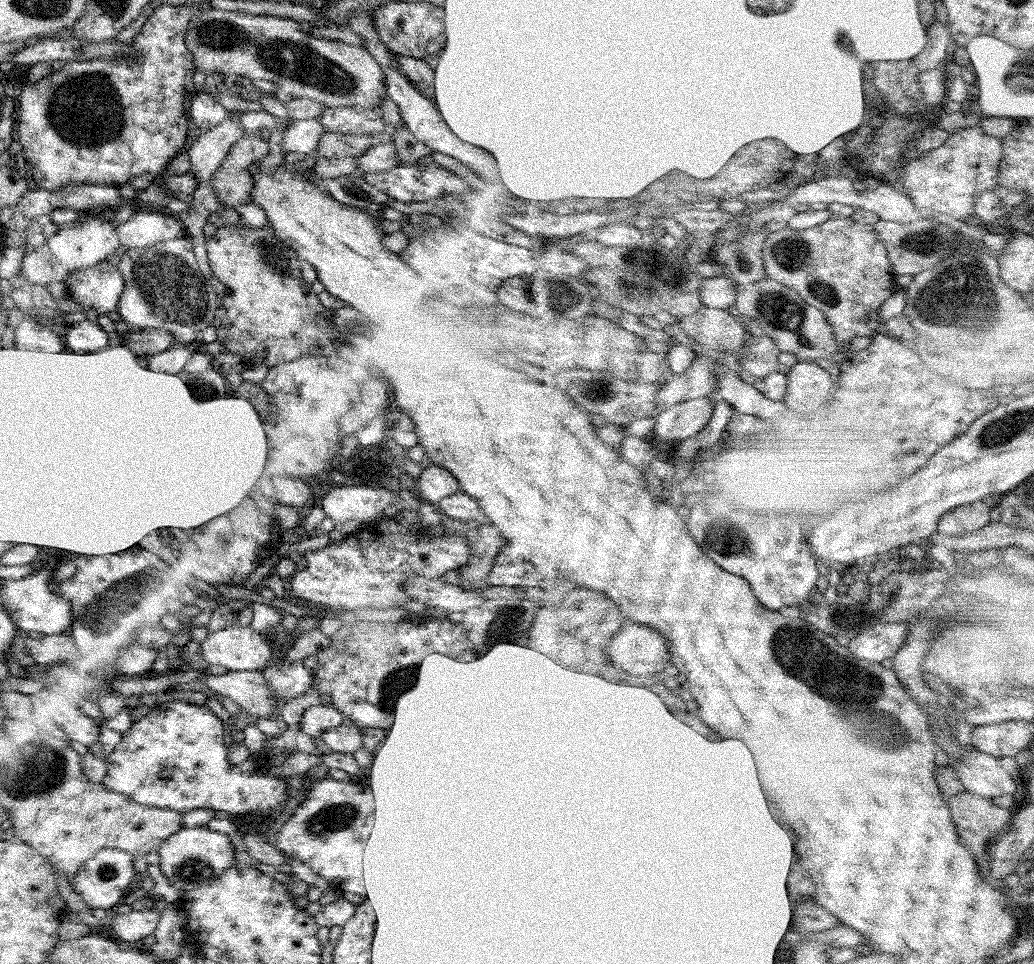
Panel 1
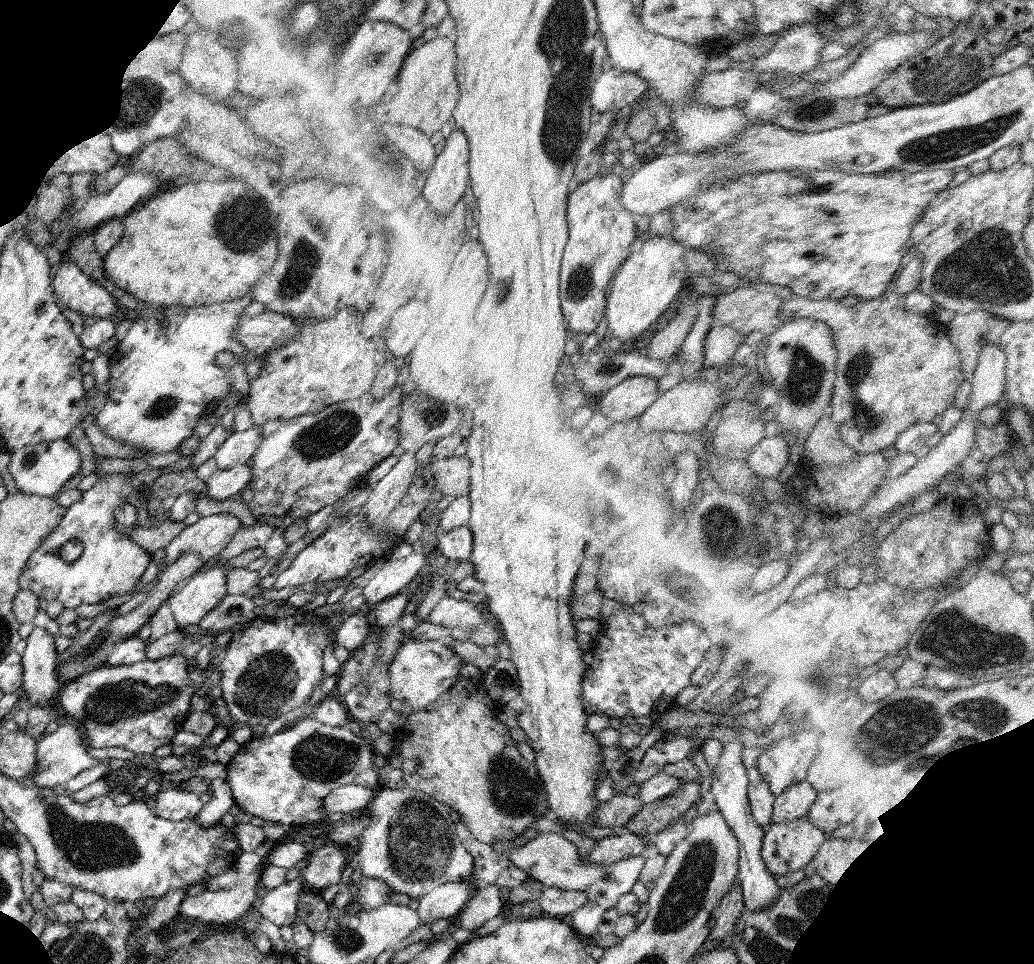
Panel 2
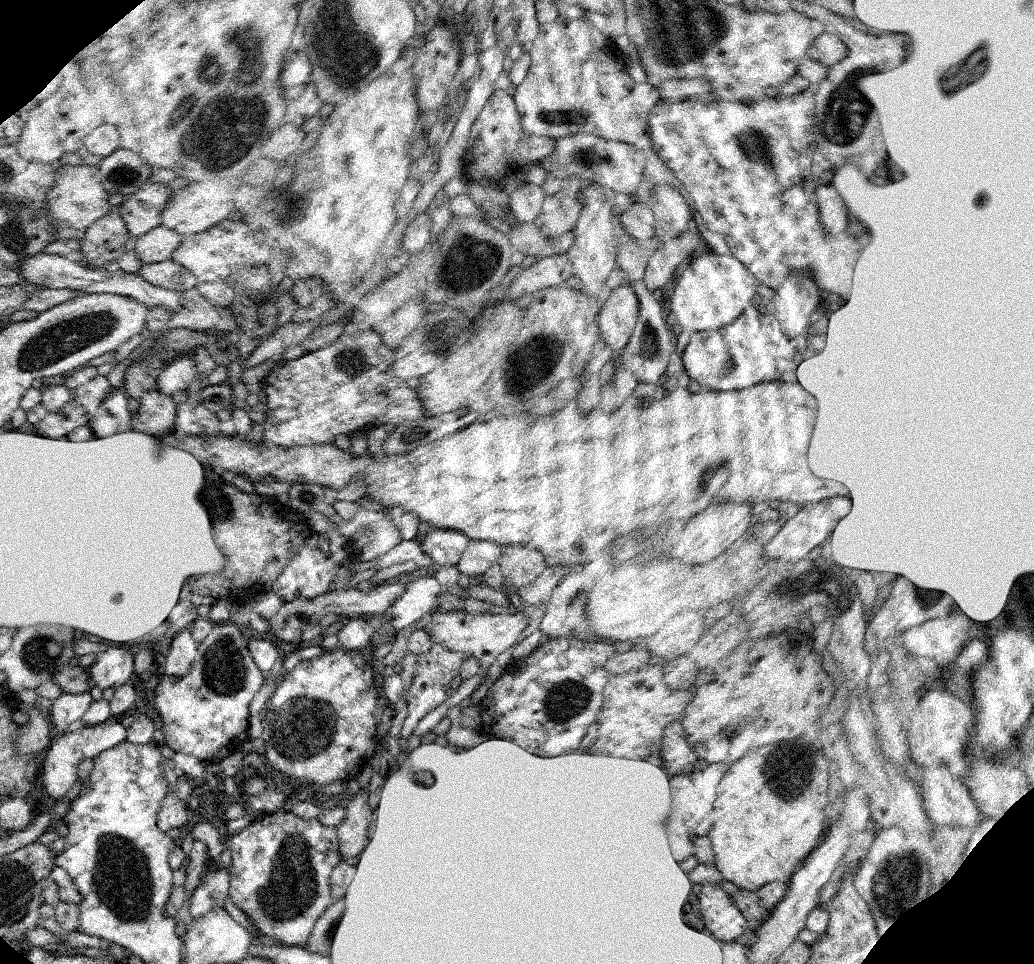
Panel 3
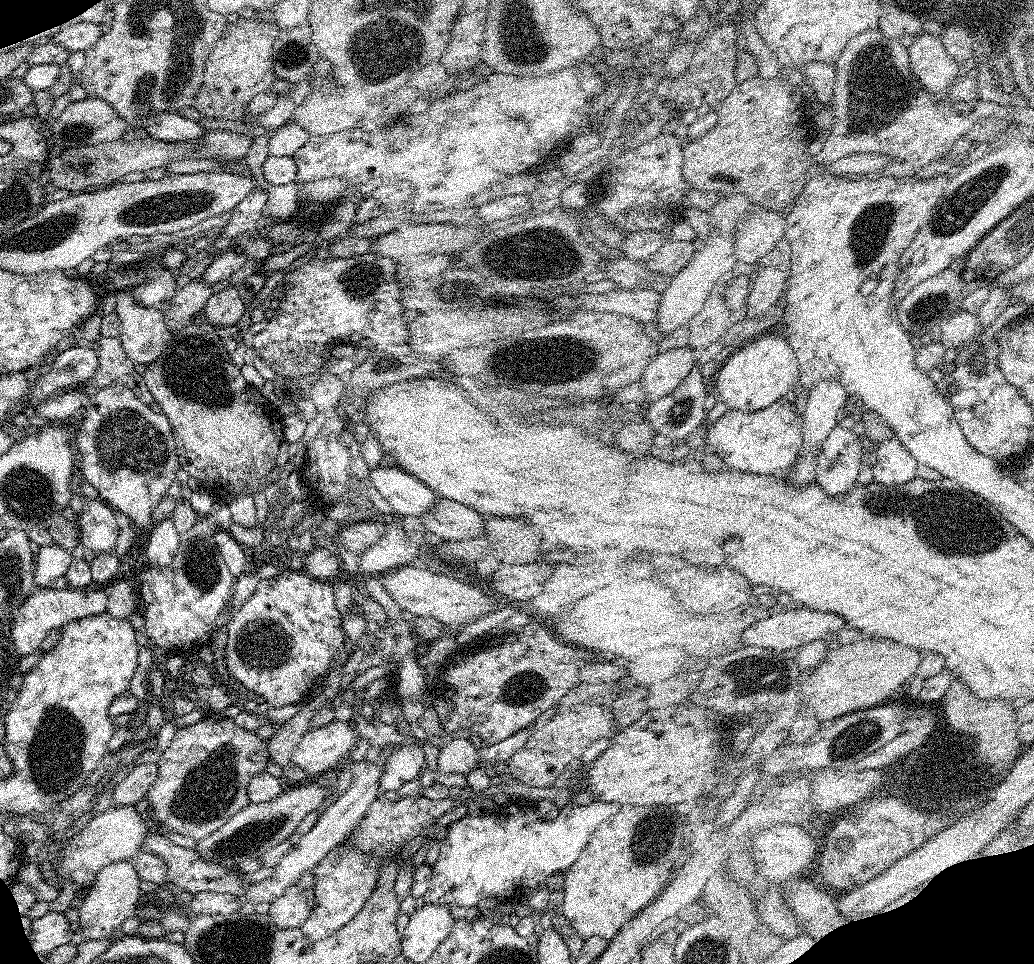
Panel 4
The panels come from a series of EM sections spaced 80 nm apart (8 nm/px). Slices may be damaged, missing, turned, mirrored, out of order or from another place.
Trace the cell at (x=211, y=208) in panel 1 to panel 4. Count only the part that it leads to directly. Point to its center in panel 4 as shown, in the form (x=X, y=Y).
(x=114, y=367)

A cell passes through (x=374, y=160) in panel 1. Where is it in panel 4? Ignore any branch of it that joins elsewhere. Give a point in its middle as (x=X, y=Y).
(x=225, y=267)

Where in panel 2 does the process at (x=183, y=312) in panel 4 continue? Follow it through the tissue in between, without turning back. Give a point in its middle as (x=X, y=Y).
(x=620, y=808)

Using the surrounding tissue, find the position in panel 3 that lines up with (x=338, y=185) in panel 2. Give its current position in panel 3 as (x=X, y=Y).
(x=827, y=666)

